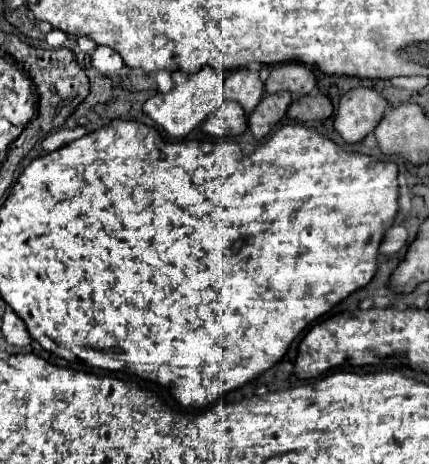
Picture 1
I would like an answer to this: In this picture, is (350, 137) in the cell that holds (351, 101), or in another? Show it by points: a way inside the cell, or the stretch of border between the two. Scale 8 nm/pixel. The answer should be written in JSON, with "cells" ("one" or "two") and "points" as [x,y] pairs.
{"cells":"one","points":[[348,120]]}

